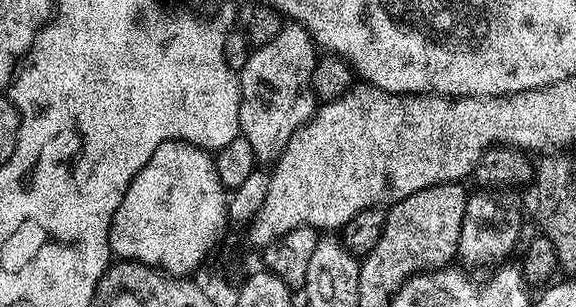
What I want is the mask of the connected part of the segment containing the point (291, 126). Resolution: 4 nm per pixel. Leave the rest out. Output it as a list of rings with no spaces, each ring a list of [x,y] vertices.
[[[283,25],[269,44],[251,49],[248,64],[238,74],[240,88],[241,137],[252,144],[252,152],[259,163],[278,161],[288,140],[314,115],[316,99],[312,88],[312,68],[316,61],[313,38],[303,26]]]

